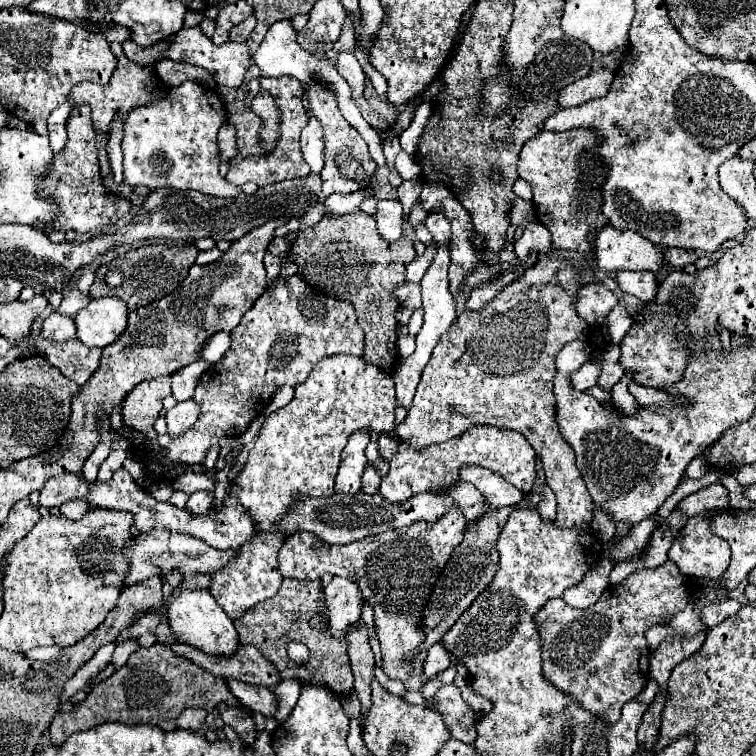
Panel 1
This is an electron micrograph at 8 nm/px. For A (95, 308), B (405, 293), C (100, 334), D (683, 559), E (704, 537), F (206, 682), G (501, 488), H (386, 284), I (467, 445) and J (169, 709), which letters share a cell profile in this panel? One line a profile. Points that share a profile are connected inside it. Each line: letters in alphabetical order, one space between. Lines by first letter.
A C
B
D E
F J
G
H
I

